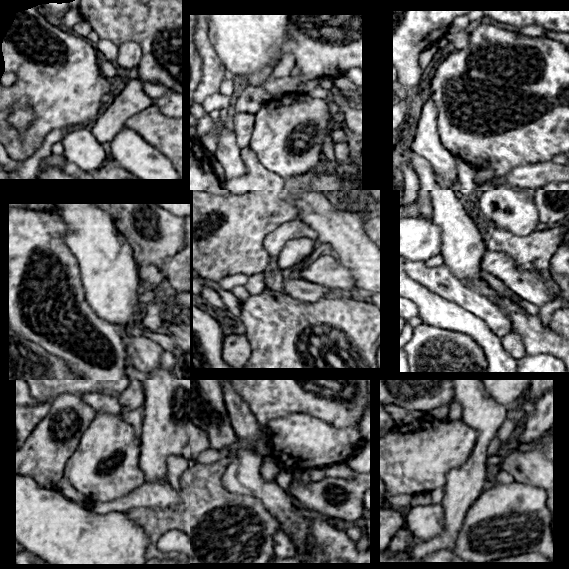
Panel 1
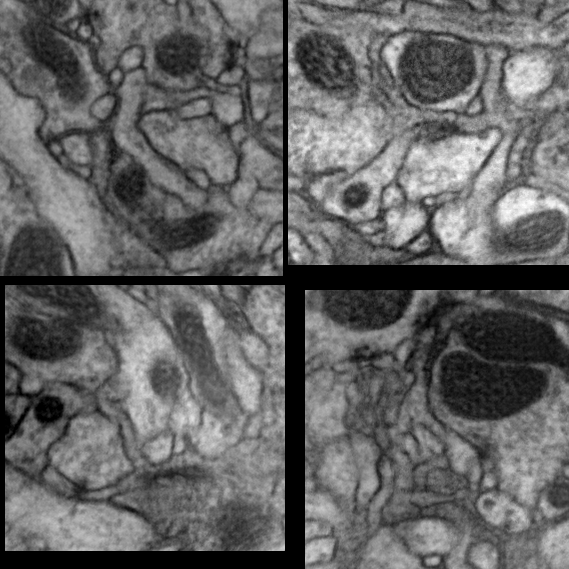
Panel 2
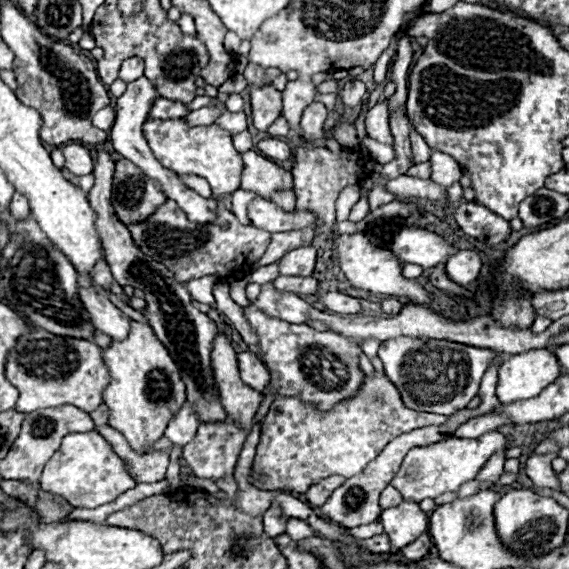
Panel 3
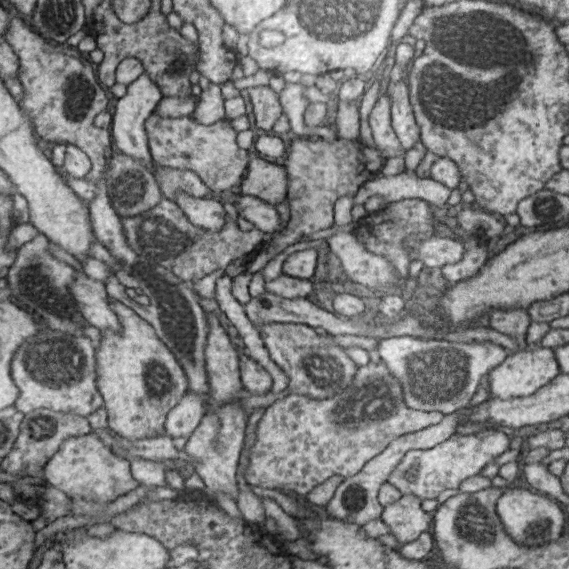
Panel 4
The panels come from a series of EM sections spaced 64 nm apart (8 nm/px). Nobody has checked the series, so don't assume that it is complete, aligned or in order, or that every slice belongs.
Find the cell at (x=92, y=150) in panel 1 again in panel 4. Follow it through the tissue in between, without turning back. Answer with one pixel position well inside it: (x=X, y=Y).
(x=77, y=163)

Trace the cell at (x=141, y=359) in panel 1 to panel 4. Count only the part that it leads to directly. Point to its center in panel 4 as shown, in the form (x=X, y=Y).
(x=90, y=296)

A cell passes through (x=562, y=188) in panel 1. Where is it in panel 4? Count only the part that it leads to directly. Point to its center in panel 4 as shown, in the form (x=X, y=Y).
(x=568, y=180)

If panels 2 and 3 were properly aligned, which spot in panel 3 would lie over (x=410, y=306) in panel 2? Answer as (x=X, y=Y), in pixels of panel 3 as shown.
(x=390, y=17)

